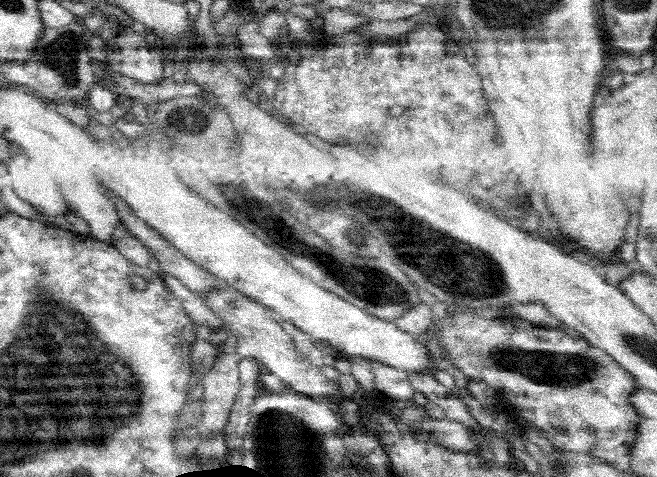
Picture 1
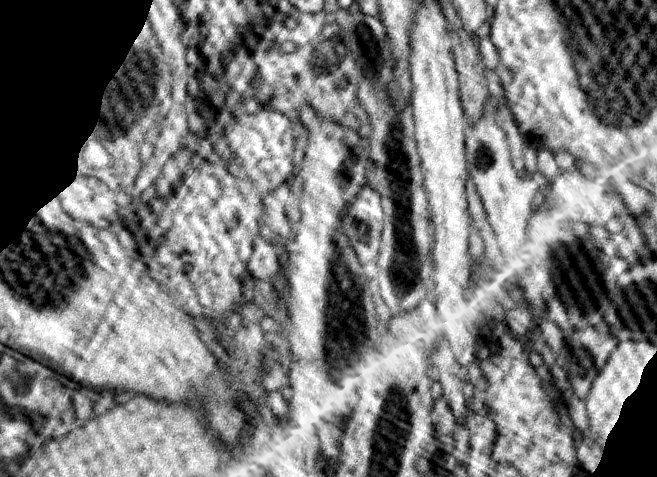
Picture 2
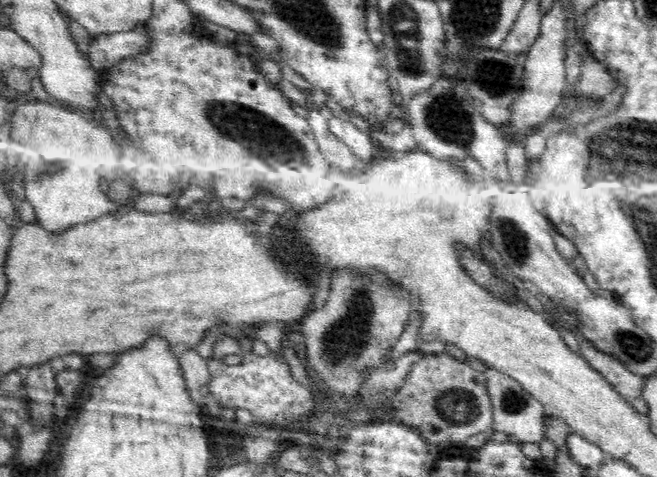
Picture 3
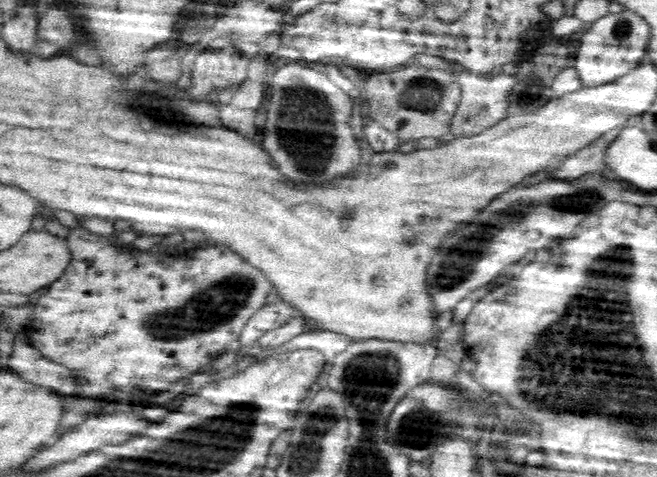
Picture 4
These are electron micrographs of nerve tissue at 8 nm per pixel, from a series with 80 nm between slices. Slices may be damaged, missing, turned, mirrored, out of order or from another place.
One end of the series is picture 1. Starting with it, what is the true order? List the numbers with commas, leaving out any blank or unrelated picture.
1, 2, 3, 4

